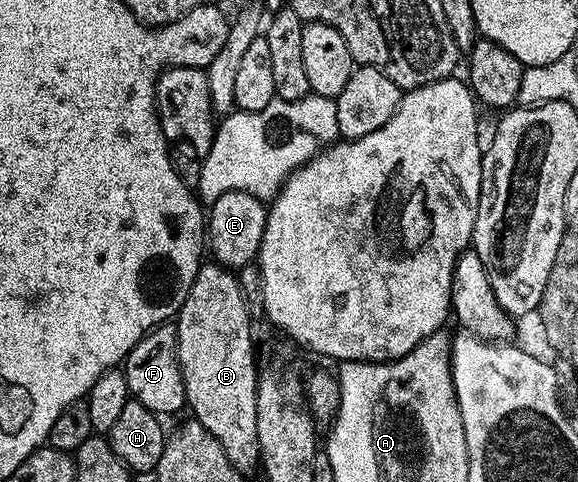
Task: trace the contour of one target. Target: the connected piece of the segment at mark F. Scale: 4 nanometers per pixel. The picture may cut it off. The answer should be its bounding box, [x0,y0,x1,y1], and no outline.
[124,324,186,415]

